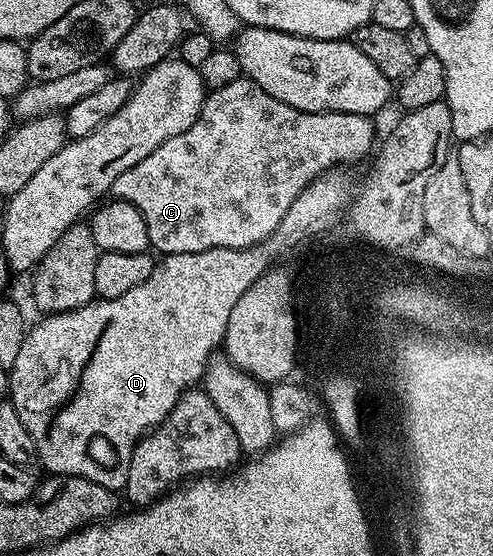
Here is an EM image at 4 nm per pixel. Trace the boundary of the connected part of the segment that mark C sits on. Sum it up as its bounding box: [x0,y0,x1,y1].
[111,76,373,255]

